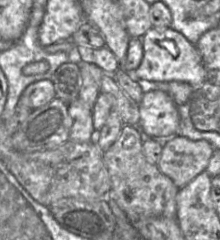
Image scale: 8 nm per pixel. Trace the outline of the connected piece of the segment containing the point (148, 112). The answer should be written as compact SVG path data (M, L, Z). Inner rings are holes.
M158 89L143 92L137 103L140 133L163 143L178 133L179 126L179 109L169 94Z

